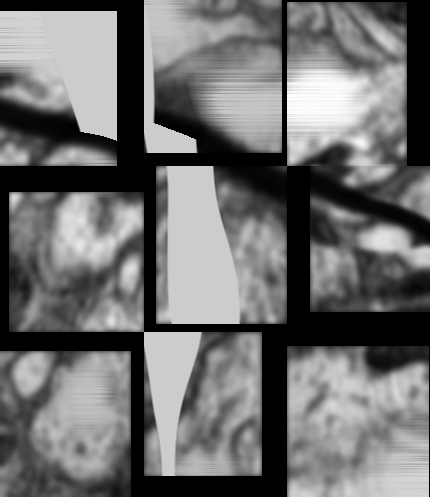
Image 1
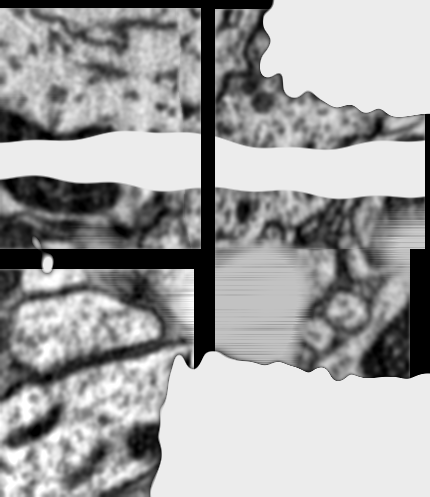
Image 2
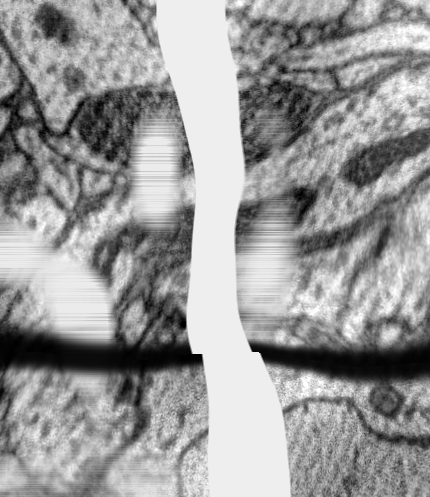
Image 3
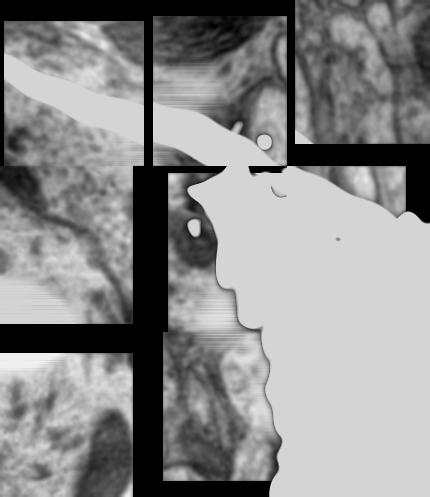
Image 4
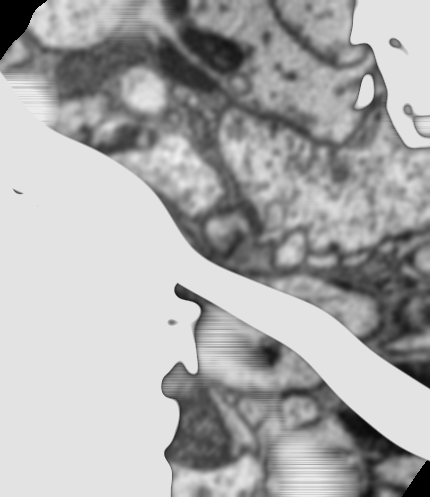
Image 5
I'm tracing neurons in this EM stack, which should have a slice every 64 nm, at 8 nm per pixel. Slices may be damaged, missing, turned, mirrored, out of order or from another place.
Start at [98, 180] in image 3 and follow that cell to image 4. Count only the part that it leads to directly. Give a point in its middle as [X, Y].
[313, 30]

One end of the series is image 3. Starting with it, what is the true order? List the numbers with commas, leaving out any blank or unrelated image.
3, 5, 1, 2, 4

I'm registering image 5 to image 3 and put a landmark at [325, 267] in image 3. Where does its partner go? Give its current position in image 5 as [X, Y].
[169, 179]

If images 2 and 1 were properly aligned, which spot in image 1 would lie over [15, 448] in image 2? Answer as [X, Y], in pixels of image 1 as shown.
[335, 146]

